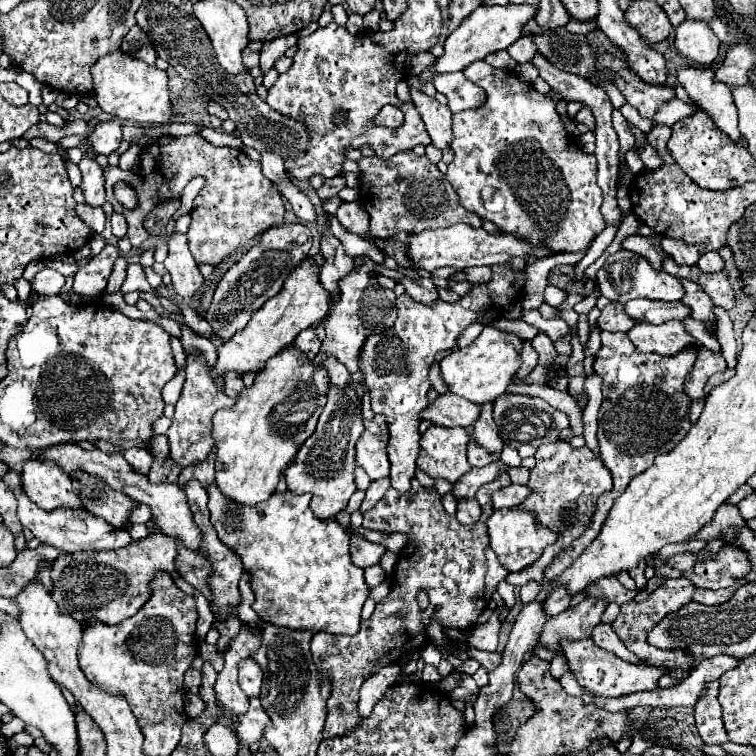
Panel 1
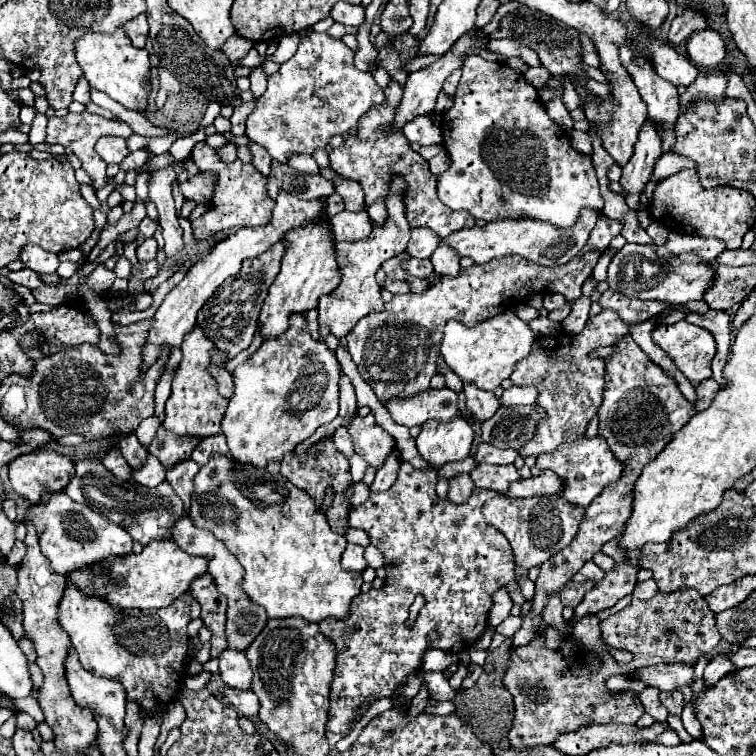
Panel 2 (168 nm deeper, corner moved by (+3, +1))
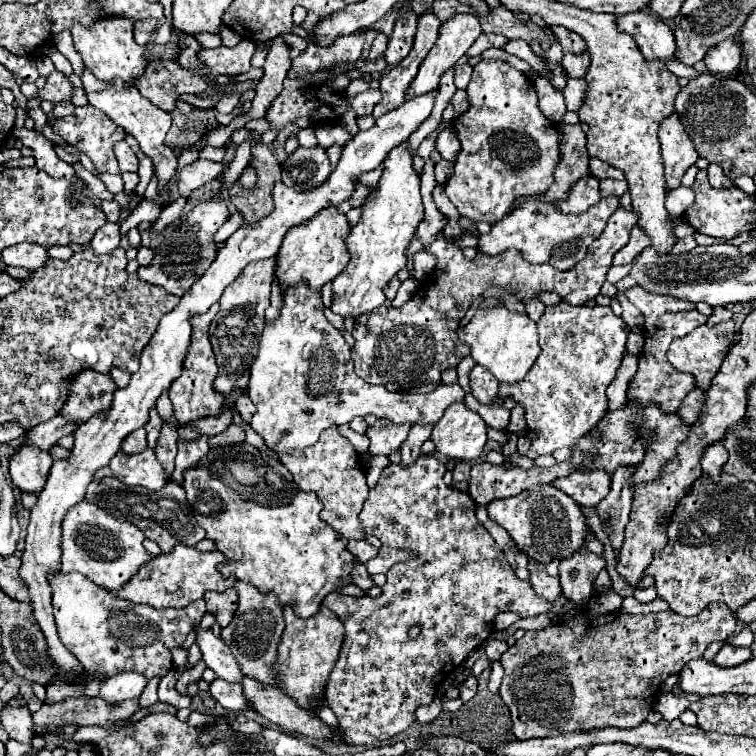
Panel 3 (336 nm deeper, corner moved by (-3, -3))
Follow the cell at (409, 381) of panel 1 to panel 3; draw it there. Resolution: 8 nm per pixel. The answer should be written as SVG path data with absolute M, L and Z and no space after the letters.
M619 206L609 218L603 234L589 246L587 256L573 270L555 270L549 264L529 264L517 252L503 252L501 256L481 256L465 260L463 252L447 242L435 240L427 250L437 256L437 268L429 282L423 282L415 296L401 308L379 306L373 312L355 320L353 328L353 362L355 372L369 384L381 384L389 392L407 392L425 384L441 384L443 370L457 368L469 354L469 348L457 340L457 326L465 318L471 304L483 296L491 286L509 290L517 300L537 298L541 292L555 292L565 302L579 306L599 294L605 274L611 268L613 254L629 242L629 232L637 224L637 212Z

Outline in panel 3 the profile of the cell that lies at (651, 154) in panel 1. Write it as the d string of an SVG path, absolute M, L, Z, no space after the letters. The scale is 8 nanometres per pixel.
M710 163L706 169L708 180L714 188L730 188L735 186L731 180L729 180L718 164Z

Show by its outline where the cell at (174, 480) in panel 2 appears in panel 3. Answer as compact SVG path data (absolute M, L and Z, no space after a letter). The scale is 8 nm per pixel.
M201 436L201 440L191 440L191 442L179 440L177 444L179 444L179 454L175 460L175 470L171 480L177 484L183 484L183 472L197 468L205 452L209 452L209 446L207 446L207 436Z

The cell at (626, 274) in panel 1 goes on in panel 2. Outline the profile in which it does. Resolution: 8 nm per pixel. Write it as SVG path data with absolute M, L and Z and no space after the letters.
M625 244L609 264L609 288L621 290L631 298L665 300L671 304L685 304L689 300L703 300L703 294L715 282L715 260L701 260L695 252L683 252L675 258L661 258L653 246Z

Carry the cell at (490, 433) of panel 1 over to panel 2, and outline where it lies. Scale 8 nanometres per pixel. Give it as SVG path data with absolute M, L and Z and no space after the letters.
M465 384L465 396L467 396L467 410L479 420L487 420L495 414L499 408L499 400L493 392L483 392L475 388L475 384Z

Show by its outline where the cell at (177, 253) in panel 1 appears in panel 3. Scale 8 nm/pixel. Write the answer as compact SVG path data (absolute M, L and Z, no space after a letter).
M87 68L81 76L83 84L85 84L85 92L89 98L89 104L99 108L101 112L105 112L115 124L119 124L125 132L133 134L135 140L139 142L141 150L153 160L153 170L157 176L157 192L163 200L165 206L171 204L171 196L169 196L169 182L177 170L177 158L173 156L173 148L165 144L165 134L171 128L171 114L157 108L155 104L151 104L147 98L143 98L139 94L139 90L133 88L113 88L113 84L101 84L101 80L97 80Z

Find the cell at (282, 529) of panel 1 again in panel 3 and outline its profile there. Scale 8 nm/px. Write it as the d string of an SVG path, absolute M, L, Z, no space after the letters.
M243 442L209 450L201 464L185 472L183 478L183 488L189 504L193 506L197 524L207 532L207 538L217 542L217 550L233 560L231 565L219 564L217 567L225 578L233 573L237 580L253 584L263 594L273 592L283 608L291 604L293 612L301 618L317 614L327 594L351 584L355 558L347 550L347 540L319 518L321 502L317 496L313 496L313 492L299 490L291 472L259 448Z

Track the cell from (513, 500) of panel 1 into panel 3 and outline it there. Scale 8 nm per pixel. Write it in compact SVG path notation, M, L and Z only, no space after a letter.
M571 472L569 476L557 478L553 482L555 488L561 488L581 506L595 508L609 492L609 476L605 472Z

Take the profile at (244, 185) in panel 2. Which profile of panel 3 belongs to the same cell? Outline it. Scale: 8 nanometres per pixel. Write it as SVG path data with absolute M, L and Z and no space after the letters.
M247 166L247 168L243 170L243 174L239 176L239 184L241 184L241 188L245 188L245 190L257 188L257 172L255 172L253 166Z

